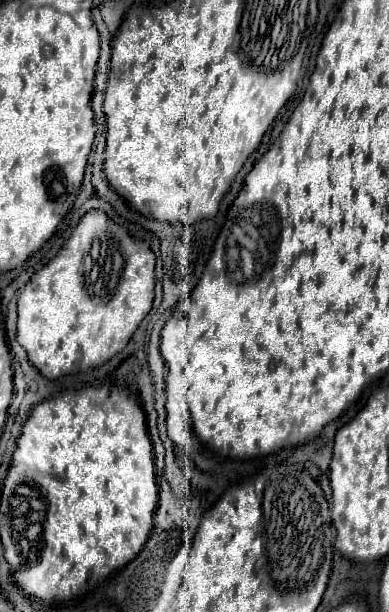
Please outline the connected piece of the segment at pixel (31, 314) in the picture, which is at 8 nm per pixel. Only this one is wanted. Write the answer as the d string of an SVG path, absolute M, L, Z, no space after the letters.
M87 210L81 220L77 222L77 226L73 228L71 236L65 240L63 248L41 268L31 276L29 282L31 288L23 288L17 300L17 312L19 312L19 322L17 322L17 342L27 350L27 356L31 360L31 364L49 380L57 380L58 378L71 374L75 370L87 370L87 368L97 368L103 362L107 362L109 358L113 358L117 352L121 352L125 348L125 344L129 342L129 338L133 336L133 332L137 330L137 326L141 324L141 320L147 316L147 312L151 310L153 304L153 296L155 296L155 254L151 252L151 244L145 240L137 240L133 238L125 228L121 228L117 222L113 222L105 212L101 210Z

